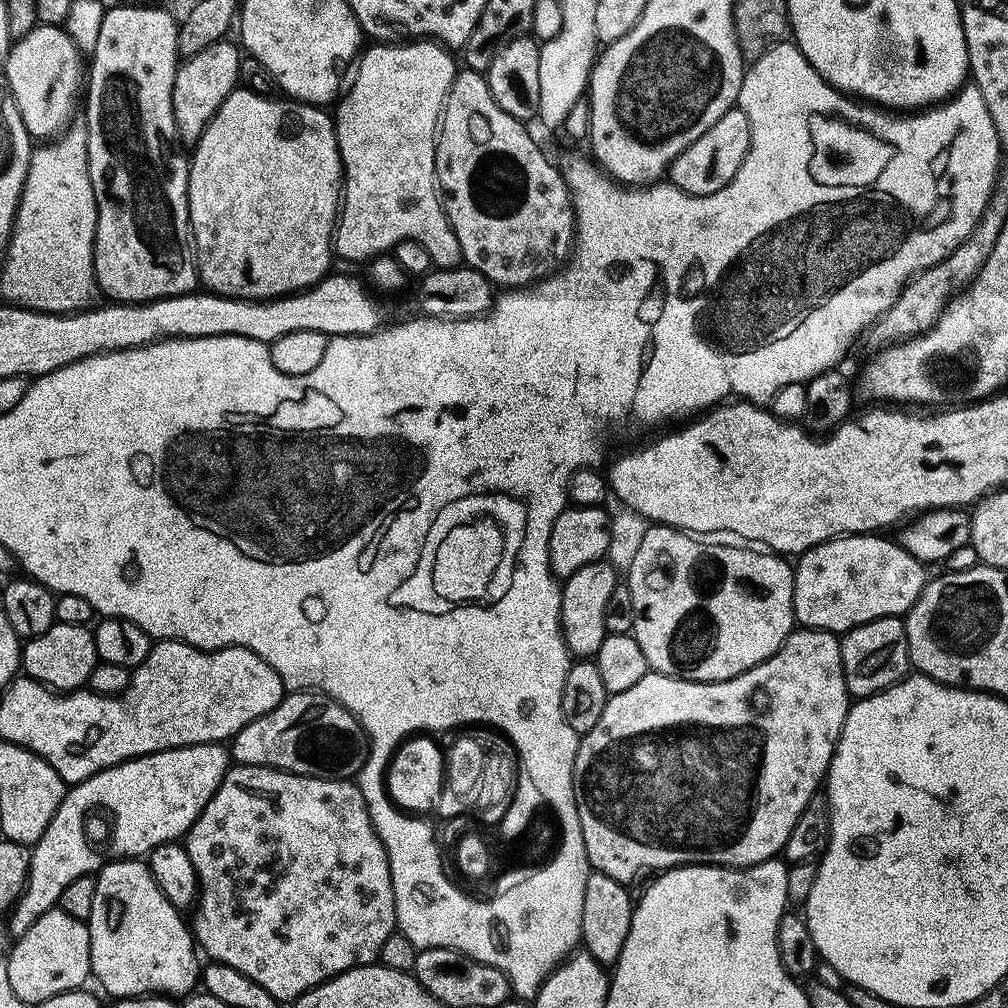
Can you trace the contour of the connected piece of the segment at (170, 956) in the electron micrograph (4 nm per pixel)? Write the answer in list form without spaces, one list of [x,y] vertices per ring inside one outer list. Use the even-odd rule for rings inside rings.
[[[140,858],[107,864],[96,876],[94,910],[86,922],[90,930],[92,975],[112,998],[187,998],[197,991],[201,957],[196,938],[189,921],[187,924],[180,917],[167,894]]]

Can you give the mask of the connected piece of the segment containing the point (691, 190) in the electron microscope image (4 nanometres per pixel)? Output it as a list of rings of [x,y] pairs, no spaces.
[[[739,106],[731,108],[726,114],[726,118],[722,118],[722,122],[718,122],[718,126],[714,126],[709,132],[702,134],[702,138],[698,138],[698,142],[694,142],[694,146],[690,146],[690,150],[686,150],[681,156],[675,157],[671,161],[670,183],[678,190],[685,192],[687,196],[718,194],[722,190],[726,190],[726,186],[730,186],[730,182],[734,180],[738,170],[742,170],[742,162],[746,162],[751,145],[750,118],[746,118],[746,114]]]

